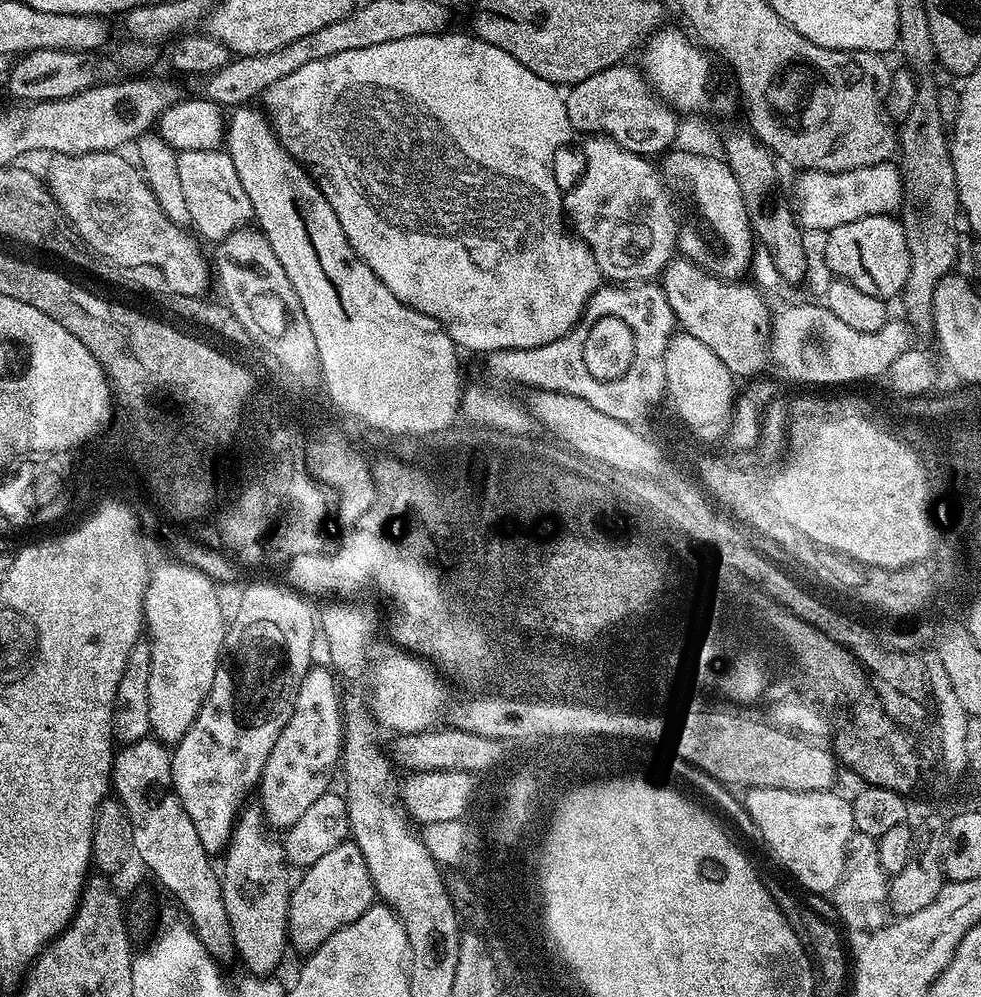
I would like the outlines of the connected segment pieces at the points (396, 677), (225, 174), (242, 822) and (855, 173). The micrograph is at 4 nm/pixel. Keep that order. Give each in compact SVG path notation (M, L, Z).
M398 655L386 657L377 668L375 665L371 677L370 707L377 721L387 731L389 728L392 734L408 736L435 729L441 723L440 715L448 704L448 688L439 676L441 673L429 661L417 655Z
M186 150L178 155L178 175L186 206L190 210L191 227L197 228L211 242L224 240L240 228L253 223L250 194L234 170L234 162L224 150Z
M245 806L236 817L232 836L223 853L224 872L219 873L222 902L226 918L230 922L235 955L244 963L244 972L268 978L284 960L284 951L289 951L288 911L294 887L293 877L288 877L290 865L281 837L264 819L264 810L259 806Z
M892 162L845 172L804 170L799 176L795 200L799 223L805 229L813 228L819 234L826 234L838 226L846 226L846 222L858 222L858 218L899 213L904 202L904 182L900 178L899 167Z

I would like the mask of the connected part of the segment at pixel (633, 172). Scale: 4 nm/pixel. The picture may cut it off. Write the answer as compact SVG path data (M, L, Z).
M592 138L589 144L583 145L586 166L585 173L575 188L571 189L566 200L566 208L576 222L575 231L581 240L588 245L598 262L601 277L612 282L648 282L659 277L664 267L669 264L678 252L681 221L676 221L678 204L662 175L647 156L639 156L622 145L615 144L607 138Z

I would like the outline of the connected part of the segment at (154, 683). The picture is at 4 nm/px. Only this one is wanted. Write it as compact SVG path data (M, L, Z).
M168 558L165 564L151 569L148 578L148 589L144 595L144 622L147 631L152 631L152 665L150 666L150 722L152 732L161 741L175 742L181 740L190 730L194 718L198 718L198 710L206 702L210 694L210 686L214 682L214 674L220 665L224 651L224 634L226 619L224 608L220 603L222 596L219 591L212 596L194 594L194 568L181 563L175 558Z

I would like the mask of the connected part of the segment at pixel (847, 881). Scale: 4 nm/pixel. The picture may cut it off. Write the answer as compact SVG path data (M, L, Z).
M853 835L852 841L848 843L848 857L844 860L844 877L830 896L830 900L836 903L836 912L841 920L839 923L845 929L853 928L856 932L864 932L863 934L879 931L890 920L890 877L878 858L876 841L875 836Z

